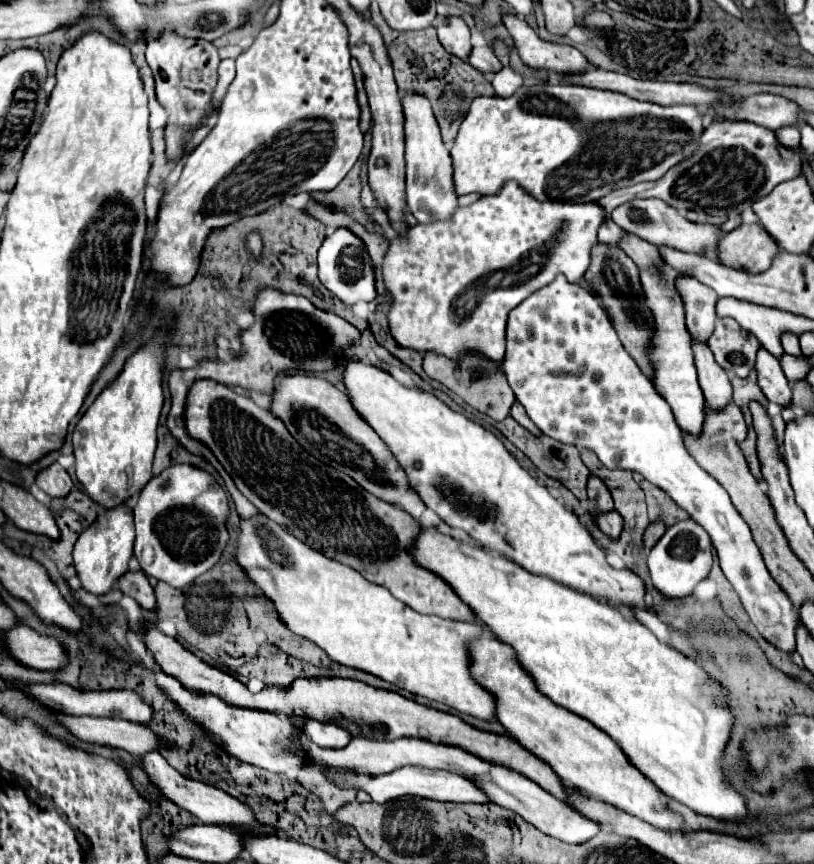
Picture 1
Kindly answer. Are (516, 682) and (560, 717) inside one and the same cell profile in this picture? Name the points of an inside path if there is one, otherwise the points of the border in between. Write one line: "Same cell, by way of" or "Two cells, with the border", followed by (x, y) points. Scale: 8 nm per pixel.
Same cell, by way of (538, 700)

